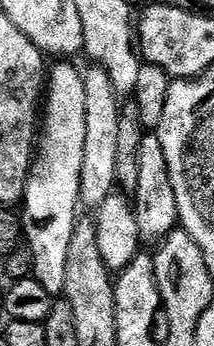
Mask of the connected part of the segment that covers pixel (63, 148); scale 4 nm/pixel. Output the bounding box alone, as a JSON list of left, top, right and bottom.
[21,62,85,298]

